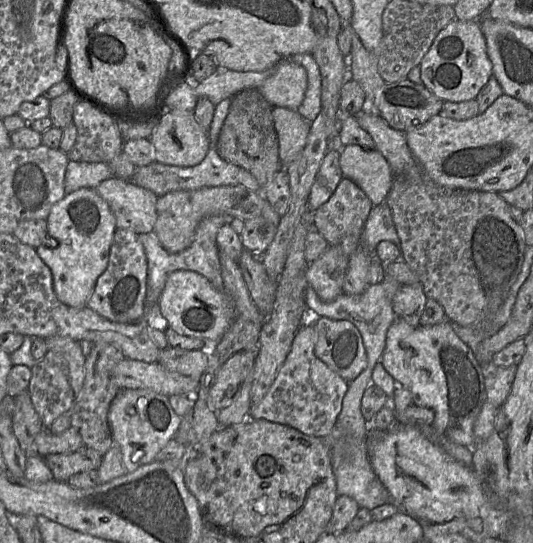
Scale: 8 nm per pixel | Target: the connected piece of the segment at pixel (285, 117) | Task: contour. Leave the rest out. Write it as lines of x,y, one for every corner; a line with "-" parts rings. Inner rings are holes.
273,107
272,117
278,137
279,159
282,167
285,167
305,147
311,122
297,110
284,107

